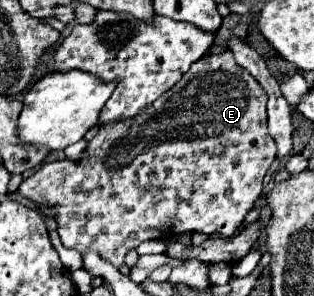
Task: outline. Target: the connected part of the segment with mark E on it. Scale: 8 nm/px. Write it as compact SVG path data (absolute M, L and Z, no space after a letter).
M223 51L223 53L217 53L217 55L205 55L191 65L191 69L181 77L181 81L177 81L177 85L173 85L173 89L169 89L169 93L163 93L153 105L149 105L149 109L143 109L141 113L137 113L137 117L127 117L123 121L111 121L109 125L101 125L99 133L87 143L79 161L63 159L63 161L53 161L53 163L41 165L29 179L25 179L21 183L17 193L35 201L35 203L51 205L59 211L59 215L57 215L59 229L57 231L59 231L61 243L65 247L77 249L79 253L93 247L101 253L101 257L105 261L113 263L115 267L121 267L123 257L127 255L127 251L137 249L137 245L147 241L147 239L161 239L161 241L163 239L173 239L175 237L175 227L177 227L177 235L189 233L189 231L191 233L201 231L201 233L207 233L207 235L217 233L217 235L231 237L231 235L237 233L237 227L243 223L245 215L253 209L255 201L259 199L261 189L263 189L263 177L265 177L267 169L271 167L276 158L276 143L268 131L267 101L268 95L265 89L261 89L261 85L257 85L253 75L249 75L245 69L241 69L235 63L235 57L233 57L231 51Z

